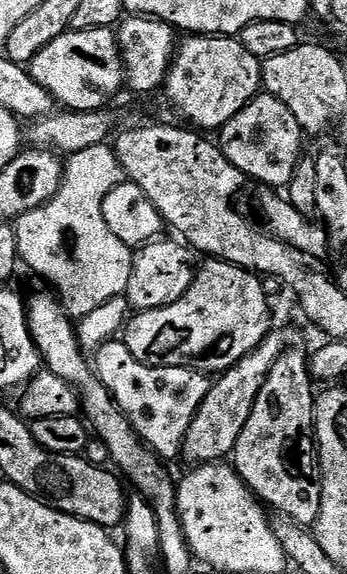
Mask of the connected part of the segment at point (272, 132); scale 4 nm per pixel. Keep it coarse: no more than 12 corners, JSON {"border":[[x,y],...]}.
{"border":[[258,94],[219,129],[221,153],[250,181],[284,189],[303,133]]}

